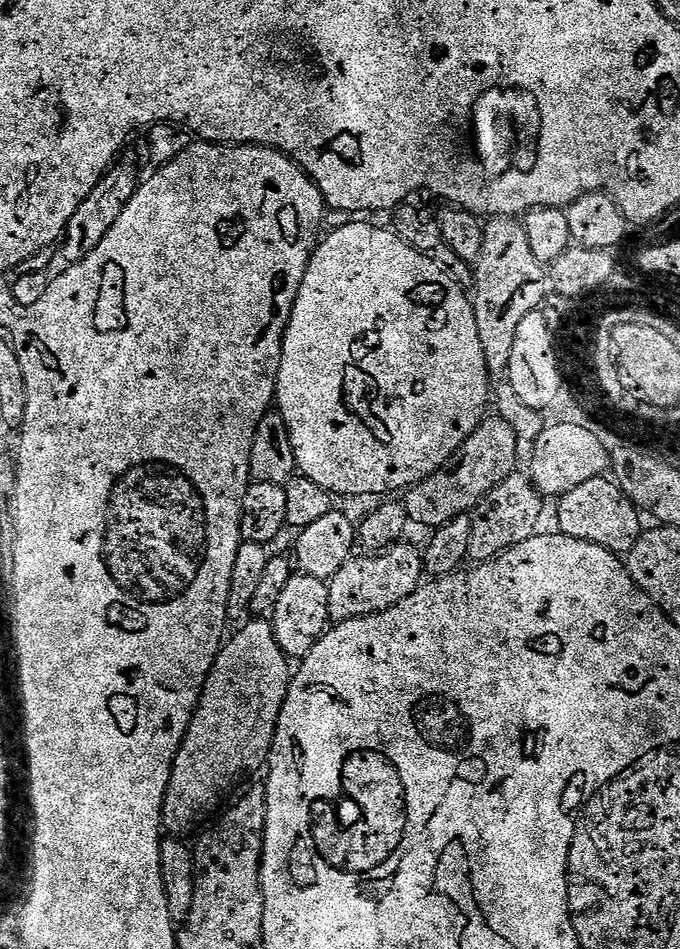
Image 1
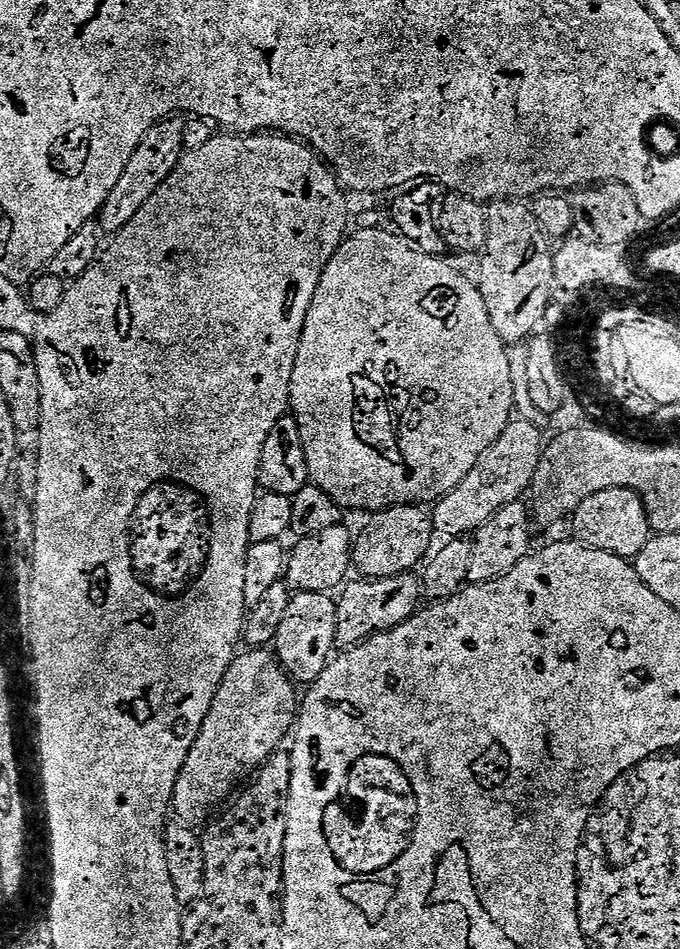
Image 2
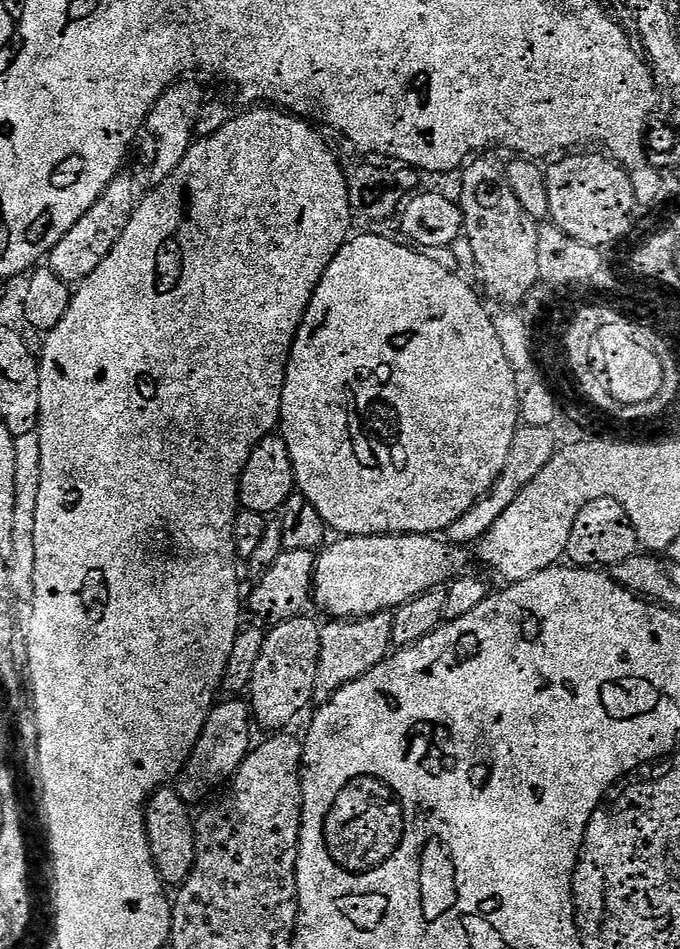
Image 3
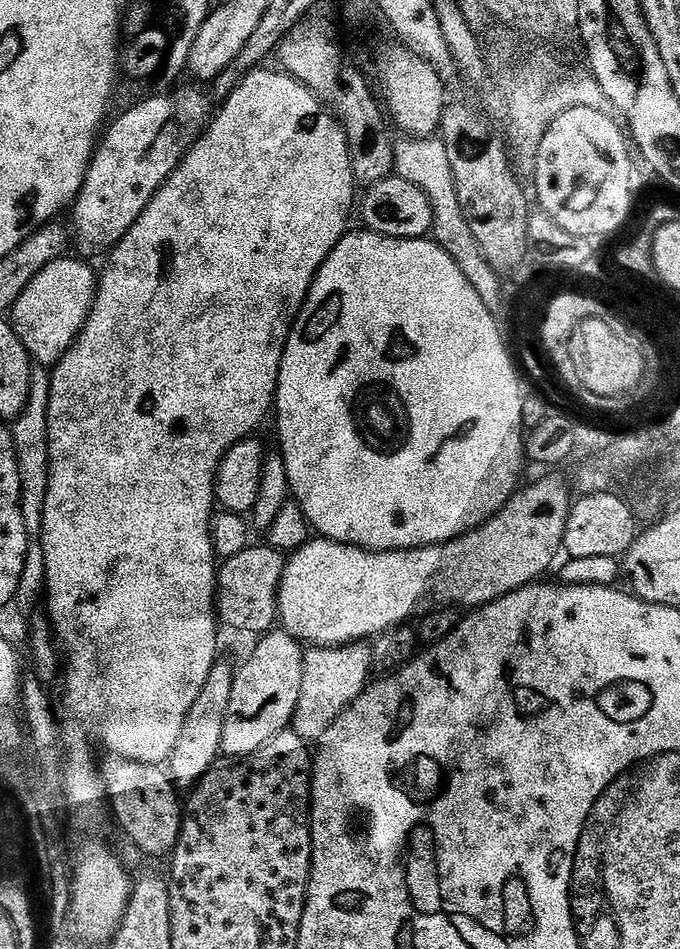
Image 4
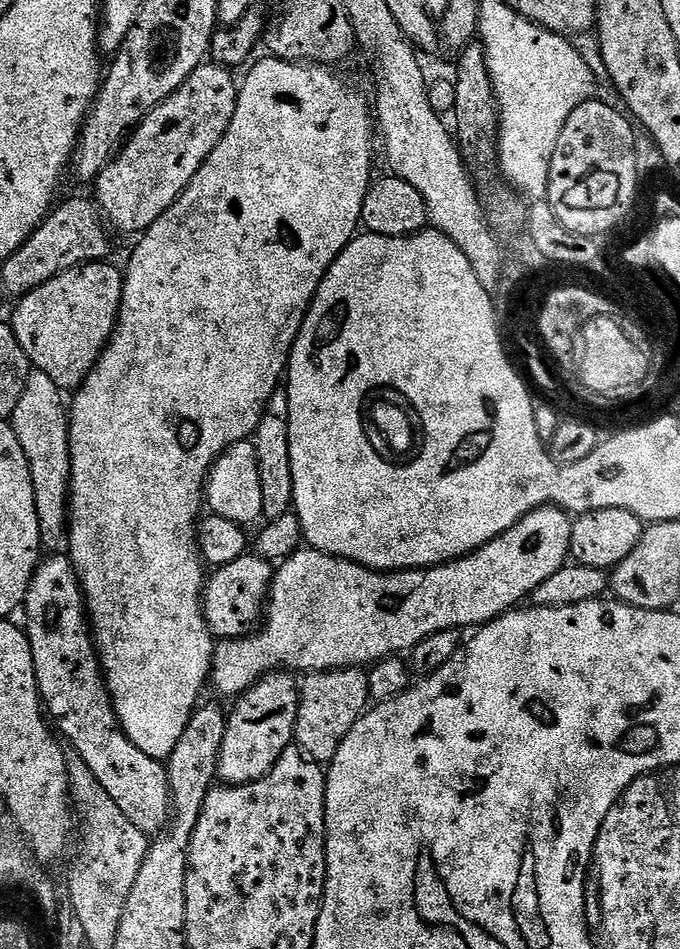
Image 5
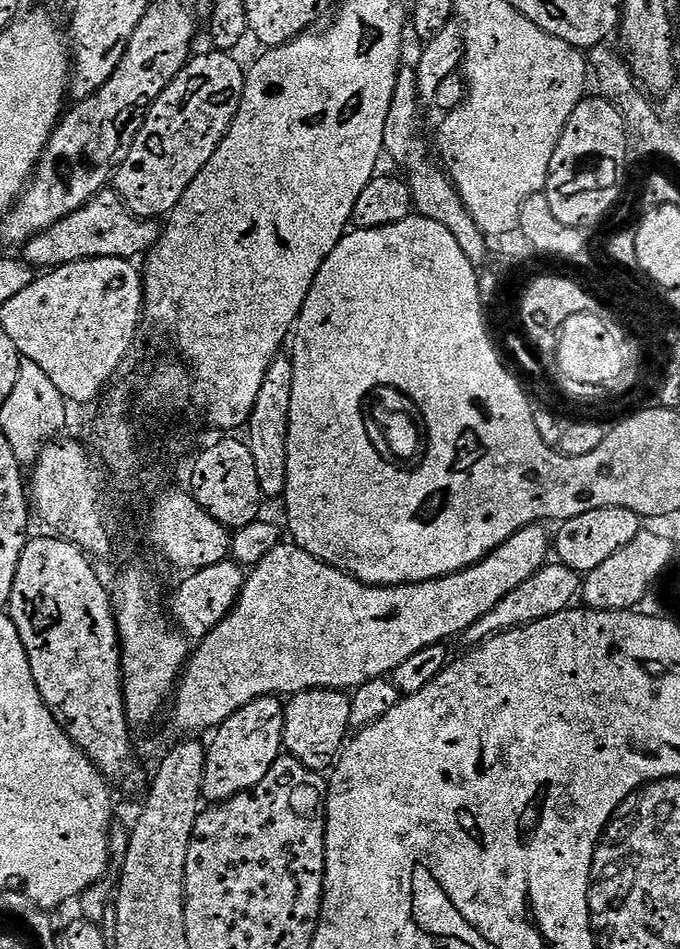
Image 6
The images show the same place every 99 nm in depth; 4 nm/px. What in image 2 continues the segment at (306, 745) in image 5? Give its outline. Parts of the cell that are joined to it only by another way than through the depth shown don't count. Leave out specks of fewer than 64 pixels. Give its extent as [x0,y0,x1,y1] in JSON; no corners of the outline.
[336,577,420,650]

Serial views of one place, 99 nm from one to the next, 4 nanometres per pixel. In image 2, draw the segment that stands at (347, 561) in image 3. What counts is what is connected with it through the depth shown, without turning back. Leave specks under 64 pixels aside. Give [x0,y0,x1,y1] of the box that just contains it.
[352,506,434,578]

